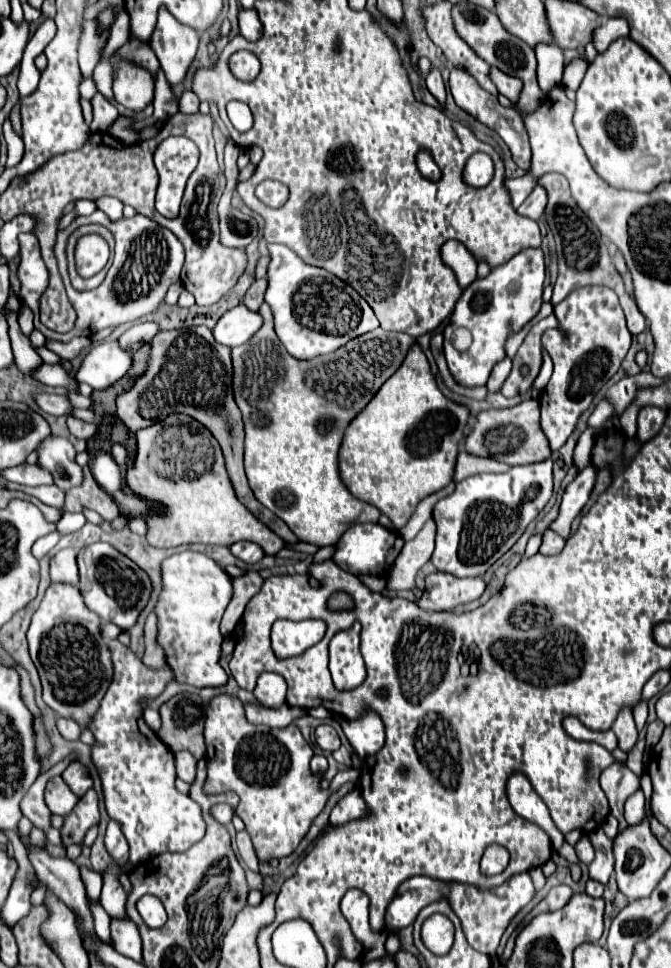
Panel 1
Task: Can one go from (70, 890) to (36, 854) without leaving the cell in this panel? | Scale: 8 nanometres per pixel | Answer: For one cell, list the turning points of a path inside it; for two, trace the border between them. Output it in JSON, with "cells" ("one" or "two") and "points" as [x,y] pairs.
{"cells":"one","points":[[58,871]]}

